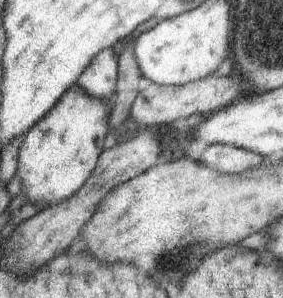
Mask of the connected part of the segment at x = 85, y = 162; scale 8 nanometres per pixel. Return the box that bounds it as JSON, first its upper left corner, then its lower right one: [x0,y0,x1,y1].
[16,86,111,204]

